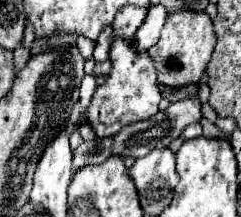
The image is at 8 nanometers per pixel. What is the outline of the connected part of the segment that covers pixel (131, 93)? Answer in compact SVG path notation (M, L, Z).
M115 38L109 58L113 62L113 68L107 76L107 82L97 86L93 100L91 100L89 116L87 116L87 122L91 124L91 128L95 130L95 134L99 138L115 136L125 126L153 118L159 112L157 104L161 100L161 92L157 88L155 64L153 64L153 60L149 60L147 52L137 52L131 46L131 42L127 42L123 38Z

